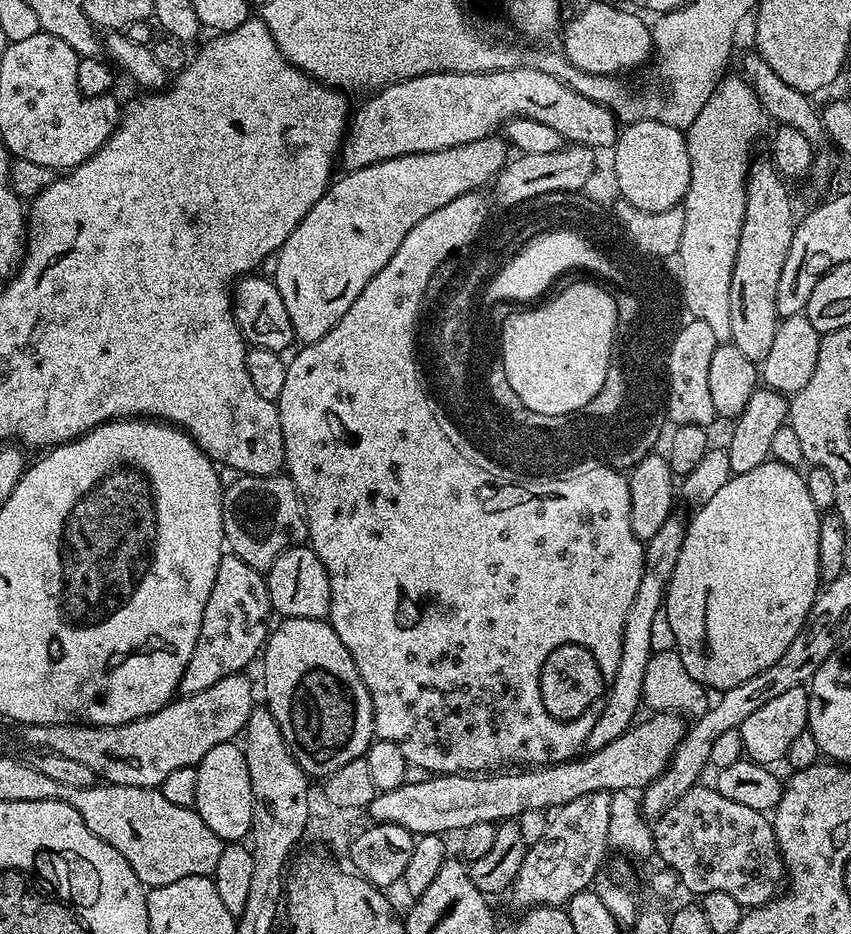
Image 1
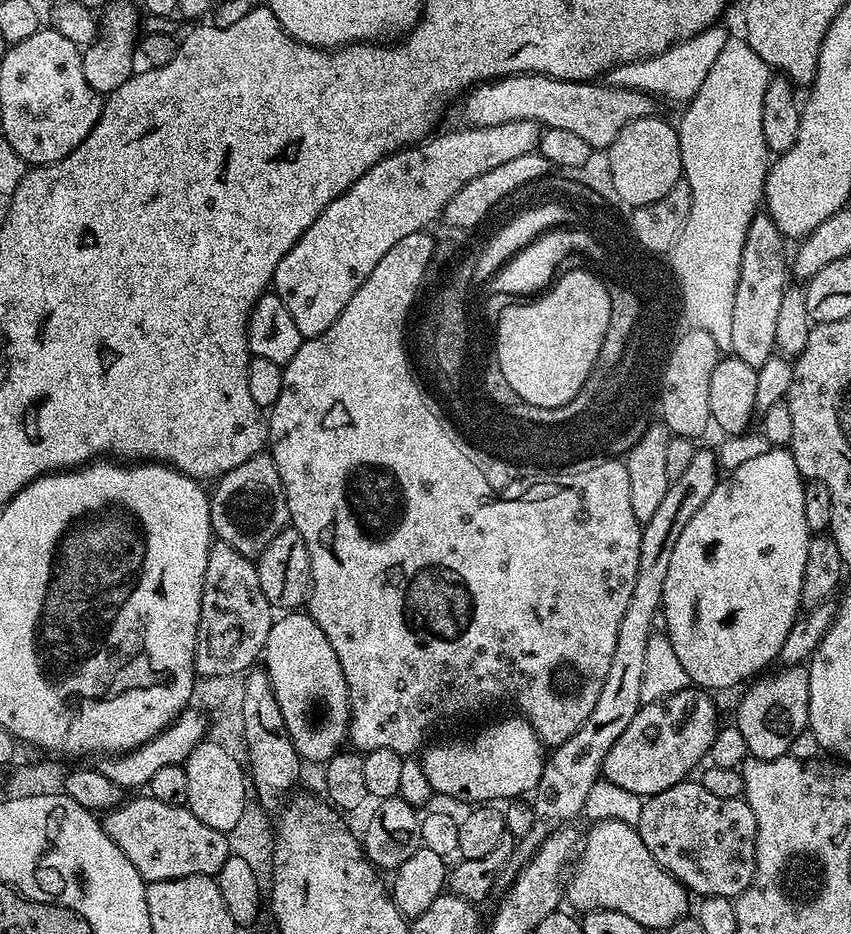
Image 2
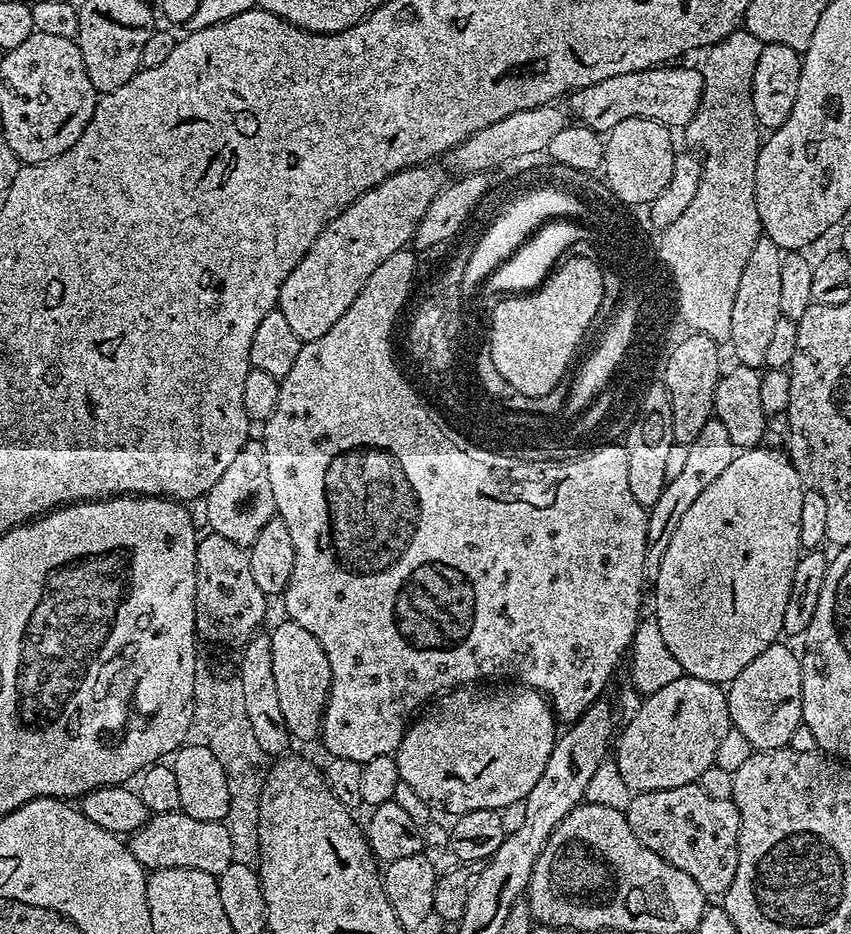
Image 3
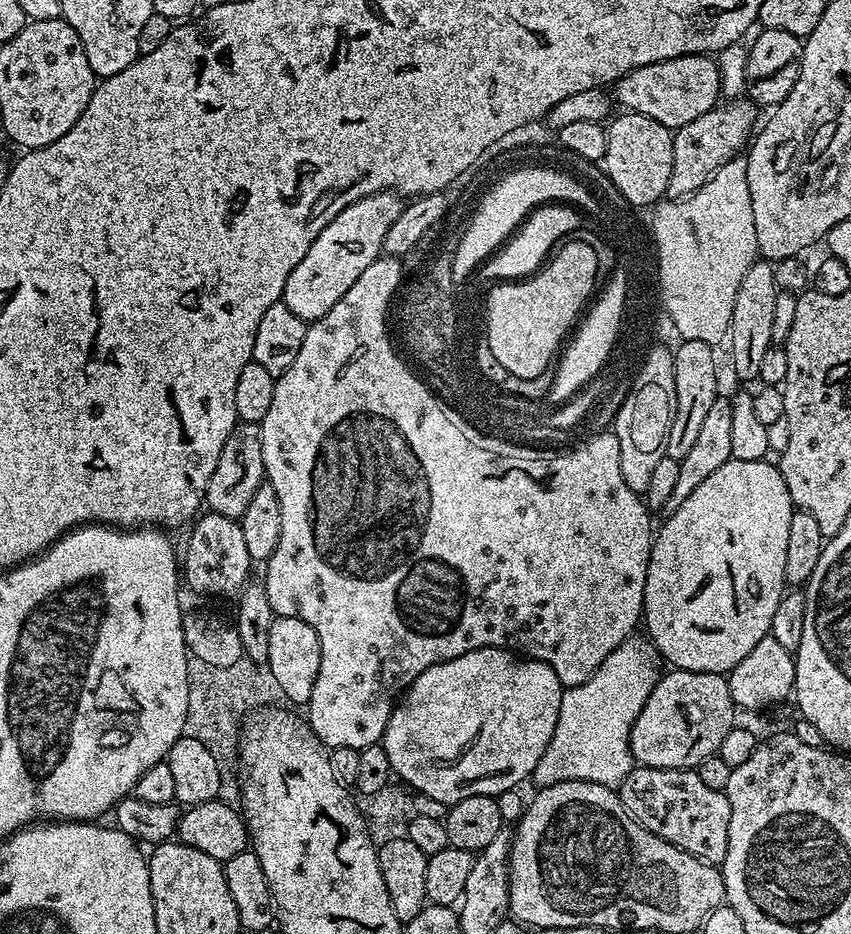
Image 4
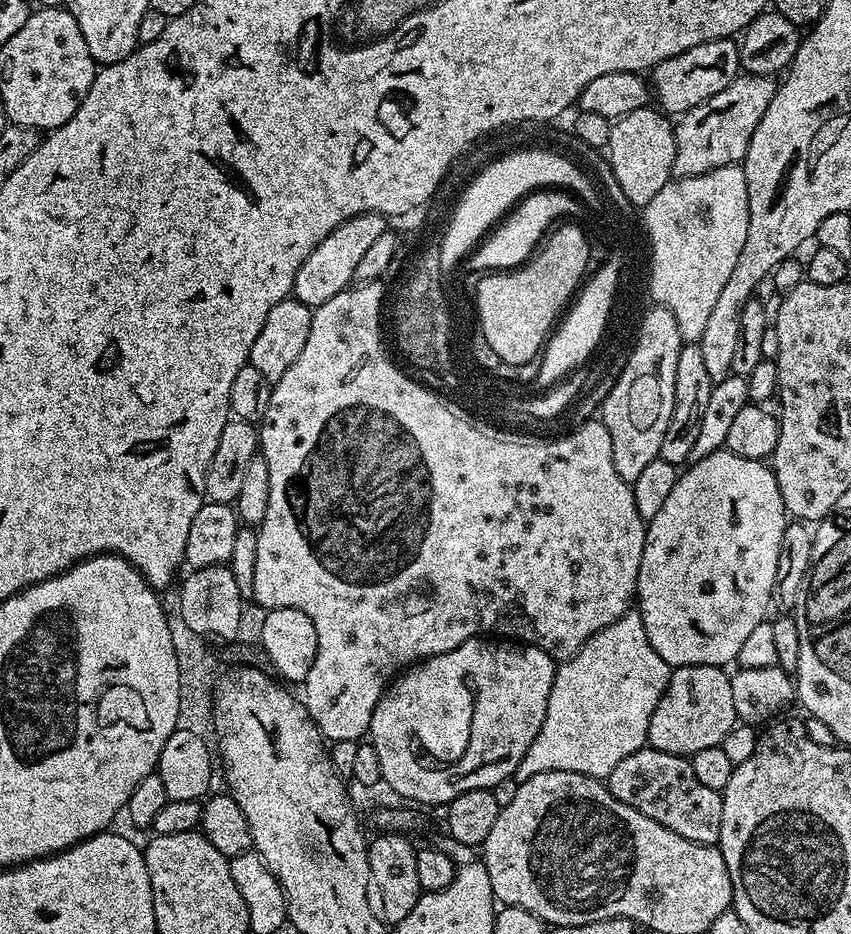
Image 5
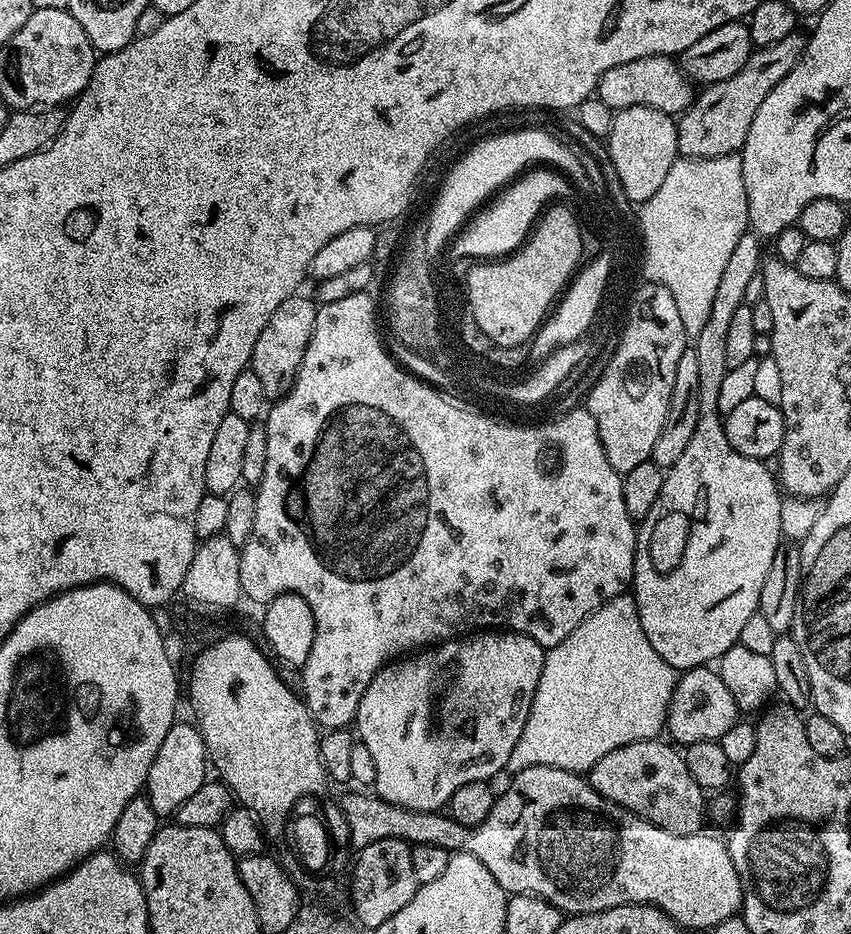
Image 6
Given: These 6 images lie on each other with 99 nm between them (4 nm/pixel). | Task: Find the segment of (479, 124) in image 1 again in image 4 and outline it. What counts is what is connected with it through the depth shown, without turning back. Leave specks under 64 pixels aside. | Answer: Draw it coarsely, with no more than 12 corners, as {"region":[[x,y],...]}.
{"region":[[708,54],[654,62],[614,85],[621,109],[673,130],[721,96]]}

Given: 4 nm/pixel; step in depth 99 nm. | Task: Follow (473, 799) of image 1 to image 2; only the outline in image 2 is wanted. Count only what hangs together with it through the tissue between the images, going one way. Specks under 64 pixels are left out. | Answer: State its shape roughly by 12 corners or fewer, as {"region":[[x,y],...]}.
{"region":[[689,686],[610,746],[603,779],[641,798],[701,767],[716,704]]}

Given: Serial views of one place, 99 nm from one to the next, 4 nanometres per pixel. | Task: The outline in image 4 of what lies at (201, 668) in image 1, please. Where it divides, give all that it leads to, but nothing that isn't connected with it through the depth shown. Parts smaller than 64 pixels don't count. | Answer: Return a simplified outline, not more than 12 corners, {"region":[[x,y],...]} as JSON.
{"region":[[205,511],[182,548],[187,591],[235,601],[254,568],[239,523]]}

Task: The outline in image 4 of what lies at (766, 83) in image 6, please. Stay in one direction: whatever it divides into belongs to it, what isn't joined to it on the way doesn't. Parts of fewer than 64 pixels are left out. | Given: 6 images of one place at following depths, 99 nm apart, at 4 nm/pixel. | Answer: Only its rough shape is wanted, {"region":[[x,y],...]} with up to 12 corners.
{"region":[[748,98],[675,129],[667,194],[694,194],[753,139]]}

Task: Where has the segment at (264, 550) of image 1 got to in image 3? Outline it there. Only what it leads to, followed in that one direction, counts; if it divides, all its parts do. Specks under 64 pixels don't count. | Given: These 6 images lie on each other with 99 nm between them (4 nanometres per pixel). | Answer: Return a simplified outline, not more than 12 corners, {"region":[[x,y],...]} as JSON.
{"region":[[249,438],[206,494],[208,528],[250,546],[277,515]]}

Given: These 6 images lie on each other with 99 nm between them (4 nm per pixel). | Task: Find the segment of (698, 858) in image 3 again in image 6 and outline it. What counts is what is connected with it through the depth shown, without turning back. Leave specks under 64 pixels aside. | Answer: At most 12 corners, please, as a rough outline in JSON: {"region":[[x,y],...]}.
{"region":[[618,746],[586,779],[602,798],[685,836],[705,789],[681,749]]}

